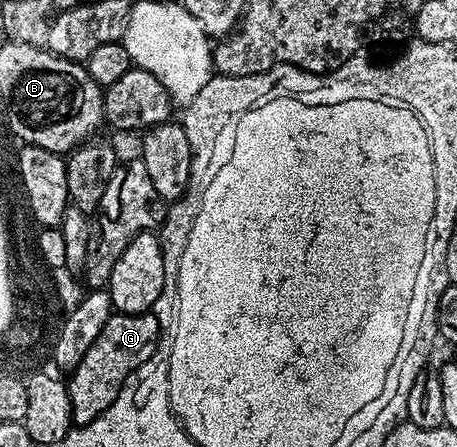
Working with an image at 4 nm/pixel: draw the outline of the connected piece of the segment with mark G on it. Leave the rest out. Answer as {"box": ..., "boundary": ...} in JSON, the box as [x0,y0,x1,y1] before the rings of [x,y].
{"box":[67,312,161,426],"boundary":[[[113,312],[106,327],[102,327],[102,332],[98,334],[98,339],[94,339],[86,355],[82,355],[82,363],[78,363],[78,367],[70,371],[69,377],[72,378],[67,378],[73,426],[85,425],[98,419],[98,415],[102,415],[106,407],[110,407],[110,403],[118,399],[130,371],[146,363],[146,359],[150,359],[150,355],[156,353],[161,336],[155,312]]]}

